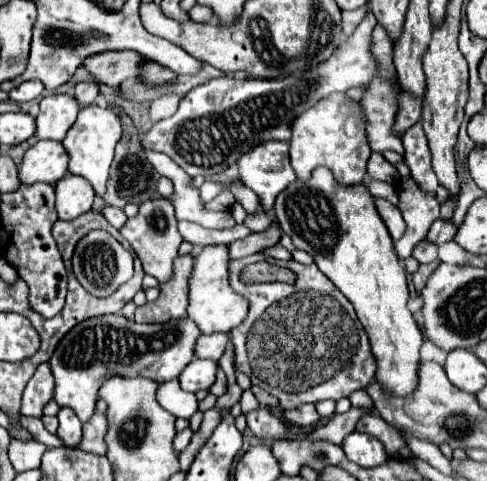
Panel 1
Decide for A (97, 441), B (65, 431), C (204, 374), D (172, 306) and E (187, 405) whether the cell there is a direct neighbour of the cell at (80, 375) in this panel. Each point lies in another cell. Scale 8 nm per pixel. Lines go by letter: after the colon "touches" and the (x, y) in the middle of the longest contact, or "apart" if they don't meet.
A: touches (89, 418)
B: touches (74, 412)
C: touches (186, 366)
D: touches (159, 322)
E: touches (169, 380)

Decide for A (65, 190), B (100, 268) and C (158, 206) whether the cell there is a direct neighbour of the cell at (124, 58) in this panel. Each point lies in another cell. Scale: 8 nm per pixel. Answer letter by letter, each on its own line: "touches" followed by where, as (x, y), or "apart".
A: apart
B: apart
C: apart

